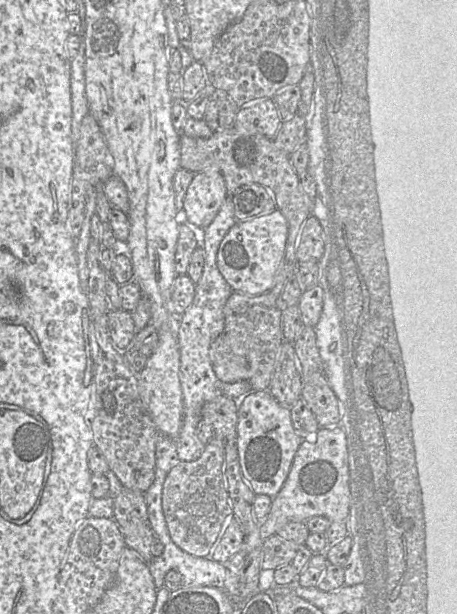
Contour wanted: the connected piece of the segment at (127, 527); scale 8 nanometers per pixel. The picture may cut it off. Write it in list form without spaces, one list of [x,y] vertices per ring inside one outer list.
[[[122,488],[114,499],[113,519],[123,536],[134,536],[134,532],[139,532],[139,529],[149,525],[148,508],[144,493]]]

